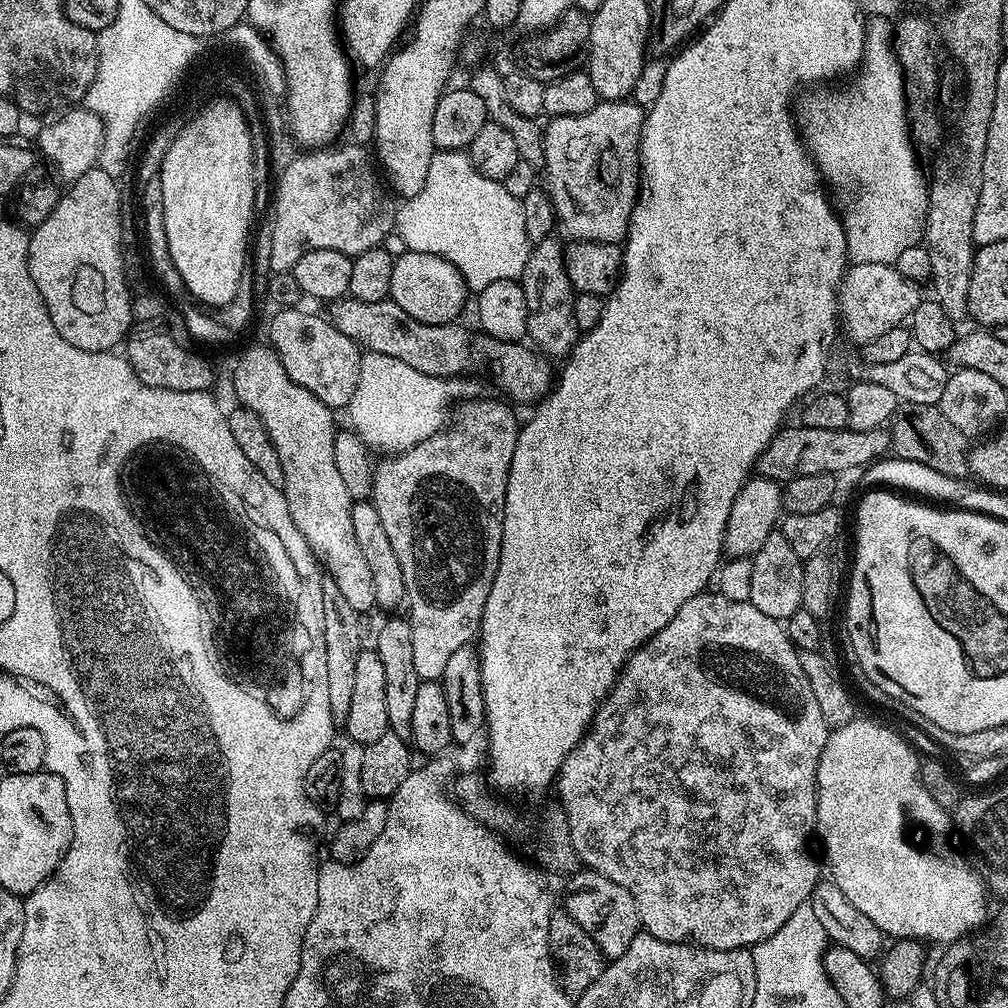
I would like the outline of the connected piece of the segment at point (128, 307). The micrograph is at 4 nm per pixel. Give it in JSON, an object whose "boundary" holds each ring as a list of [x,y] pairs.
{"boundary":[[[99,166],[92,168],[86,174],[82,174],[82,178],[71,181],[69,192],[65,191],[60,197],[60,201],[54,206],[54,210],[50,214],[50,218],[46,218],[46,222],[42,222],[36,228],[31,229],[28,238],[28,269],[30,270],[30,278],[34,278],[34,286],[38,286],[38,294],[42,294],[46,310],[50,314],[50,318],[54,322],[54,326],[58,330],[58,334],[62,334],[62,338],[66,338],[66,342],[70,342],[70,346],[78,346],[78,350],[90,350],[91,352],[107,352],[115,349],[127,337],[129,329],[134,321],[132,318],[132,299],[133,293],[130,291],[127,278],[124,276],[123,253],[121,252],[120,237],[122,224],[120,224],[120,184],[114,177],[110,177],[104,173]]]}

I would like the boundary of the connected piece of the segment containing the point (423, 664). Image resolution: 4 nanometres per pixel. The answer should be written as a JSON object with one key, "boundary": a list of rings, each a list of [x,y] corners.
{"boundary":[[[468,398],[459,405],[460,413],[455,413],[454,421],[443,431],[436,432],[430,438],[426,438],[426,442],[422,442],[418,446],[408,448],[405,452],[393,455],[391,458],[384,460],[375,465],[374,468],[374,483],[372,485],[371,499],[374,501],[379,516],[382,518],[382,527],[386,529],[386,534],[390,537],[390,546],[394,546],[394,554],[398,554],[398,566],[402,566],[402,578],[404,579],[404,595],[406,597],[406,618],[412,623],[414,630],[414,670],[418,670],[418,678],[420,680],[439,681],[440,676],[446,670],[446,662],[454,655],[454,650],[462,650],[469,647],[477,639],[480,630],[480,619],[482,618],[482,610],[486,606],[486,598],[490,598],[490,586],[494,582],[494,574],[498,570],[498,562],[500,561],[500,551],[502,550],[502,518],[504,517],[504,499],[506,498],[506,482],[510,474],[510,462],[514,458],[514,446],[518,442],[518,434],[520,433],[520,424],[516,416],[507,408],[509,405],[503,399],[500,400],[480,400],[481,398]]]}

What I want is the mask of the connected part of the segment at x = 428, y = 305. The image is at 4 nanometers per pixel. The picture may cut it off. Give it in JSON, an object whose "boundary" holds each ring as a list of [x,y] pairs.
{"boundary":[[[401,251],[394,258],[393,277],[390,278],[389,299],[401,306],[406,314],[427,325],[455,323],[466,302],[468,287],[461,272],[440,255],[420,251]]]}

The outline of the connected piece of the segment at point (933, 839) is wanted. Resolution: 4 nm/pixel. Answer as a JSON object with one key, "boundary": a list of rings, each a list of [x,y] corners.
{"boundary":[[[857,718],[846,722],[840,728],[834,728],[829,731],[828,741],[826,746],[822,750],[822,758],[818,762],[818,774],[816,775],[816,797],[818,798],[818,814],[816,815],[816,832],[818,833],[818,840],[824,843],[824,856],[823,859],[826,861],[826,872],[830,877],[830,880],[837,884],[839,890],[842,890],[842,893],[845,894],[846,898],[850,900],[851,905],[855,906],[858,910],[862,910],[862,914],[866,914],[866,918],[870,918],[870,922],[874,922],[874,926],[878,926],[878,930],[884,933],[885,937],[891,938],[893,941],[898,940],[918,940],[921,942],[927,942],[929,945],[940,944],[939,946],[947,946],[950,944],[956,943],[958,940],[963,940],[969,934],[975,933],[972,932],[975,928],[983,929],[985,925],[989,923],[990,914],[988,918],[988,896],[990,897],[990,889],[981,873],[979,871],[975,872],[972,869],[972,864],[959,852],[958,849],[952,848],[952,844],[948,841],[948,828],[950,832],[950,812],[949,809],[938,806],[938,802],[934,802],[934,798],[930,798],[930,790],[926,790],[926,786],[922,782],[920,777],[920,761],[921,757],[919,755],[915,756],[912,753],[912,748],[895,732],[892,728],[887,728],[884,724],[875,724],[872,720],[863,720],[863,718]]]}

